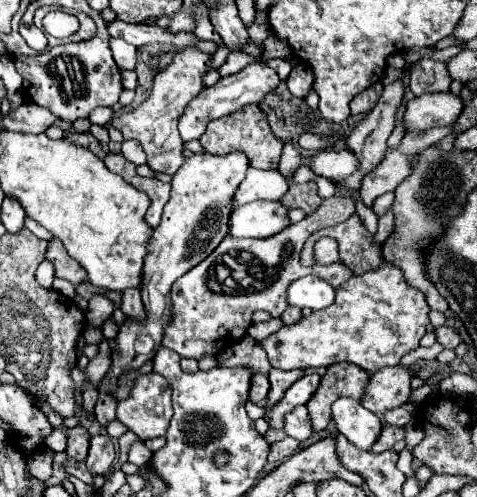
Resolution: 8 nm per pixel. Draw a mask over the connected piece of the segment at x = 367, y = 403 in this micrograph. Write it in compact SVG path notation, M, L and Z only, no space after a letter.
M392 366L374 372L362 396L362 406L374 414L398 408L410 398L410 376L408 368Z

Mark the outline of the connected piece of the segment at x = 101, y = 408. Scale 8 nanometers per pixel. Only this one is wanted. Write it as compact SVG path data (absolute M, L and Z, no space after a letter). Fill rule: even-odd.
M100 394L96 402L96 420L106 426L110 420L116 418L116 398L110 394Z

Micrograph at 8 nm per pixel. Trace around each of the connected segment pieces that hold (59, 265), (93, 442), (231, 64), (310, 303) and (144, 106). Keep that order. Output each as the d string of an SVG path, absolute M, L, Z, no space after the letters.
M52 238L48 242L46 260L50 260L54 264L54 272L56 272L58 278L64 278L64 280L68 280L72 284L80 284L80 282L86 280L84 268L80 268L80 264L76 264L76 260L72 260L68 256L68 252L64 252L64 246L56 238Z
M98 434L98 436L90 438L90 450L88 450L86 466L94 476L96 474L108 476L114 458L116 458L116 454L114 454L114 444L112 444L110 436Z
M230 52L226 62L219 69L227 69L227 71L230 71L231 75L238 73L249 64L255 62L256 60L247 54L244 54L242 52Z
M318 276L298 278L288 288L288 304L298 308L322 310L332 302L334 302L334 288Z
M182 48L180 54L174 58L174 62L160 74L154 76L154 86L146 102L142 102L136 110L112 120L112 126L120 128L124 140L138 140L146 152L146 164L154 172L166 172L174 174L176 168L184 162L182 156L182 138L178 134L178 118L180 112L184 112L186 104L204 88L202 76L210 68L212 56L194 50L194 48Z

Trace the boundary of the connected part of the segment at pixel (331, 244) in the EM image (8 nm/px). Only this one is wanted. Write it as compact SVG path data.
M322 238L314 244L314 256L316 256L316 264L334 264L338 262L338 248L334 240Z

